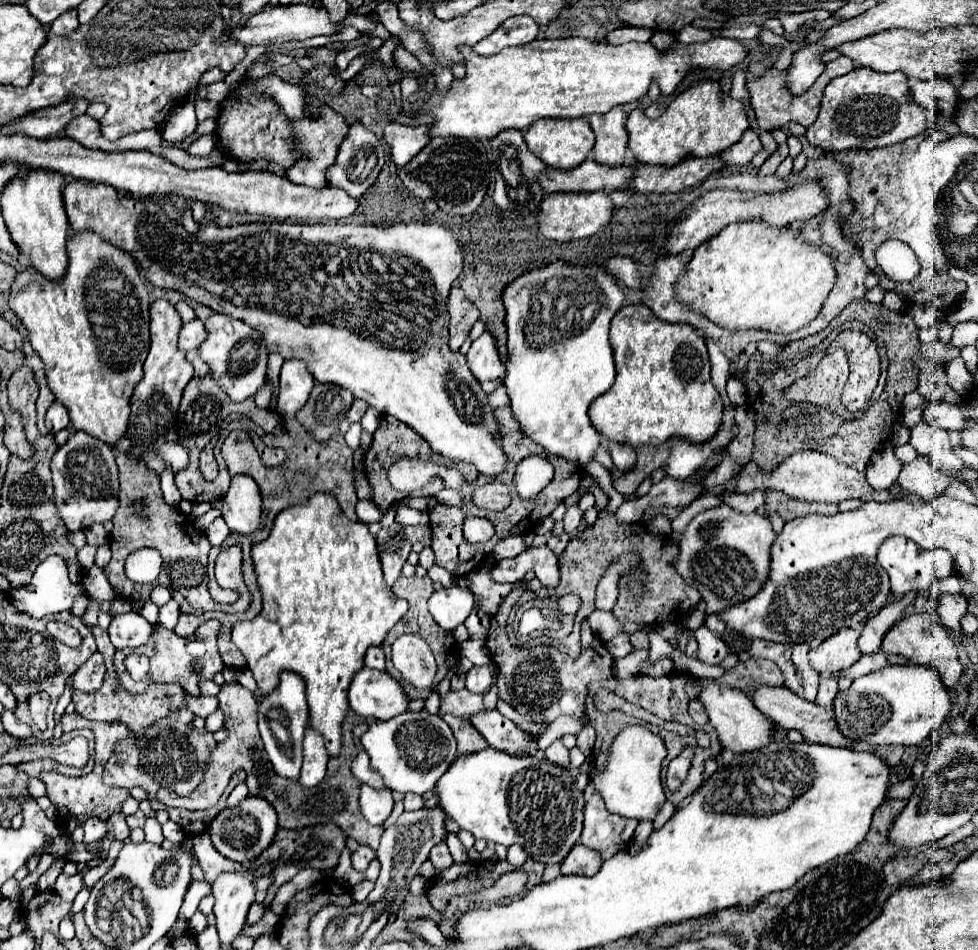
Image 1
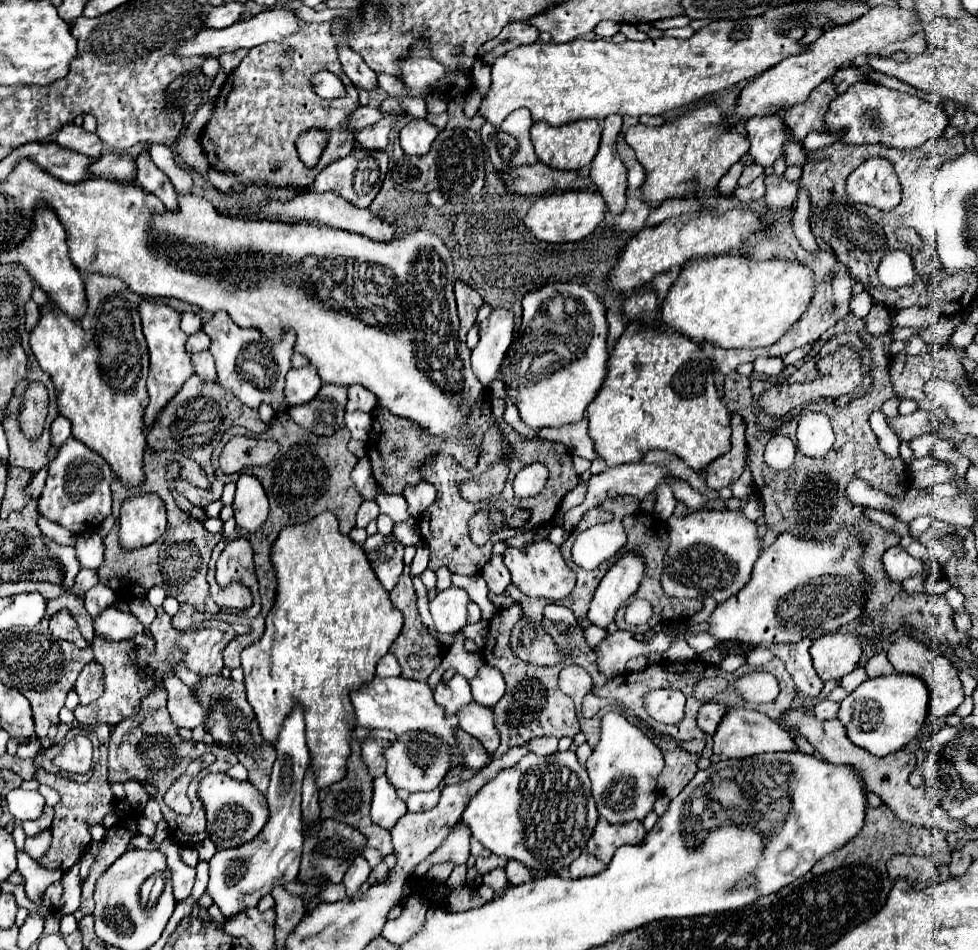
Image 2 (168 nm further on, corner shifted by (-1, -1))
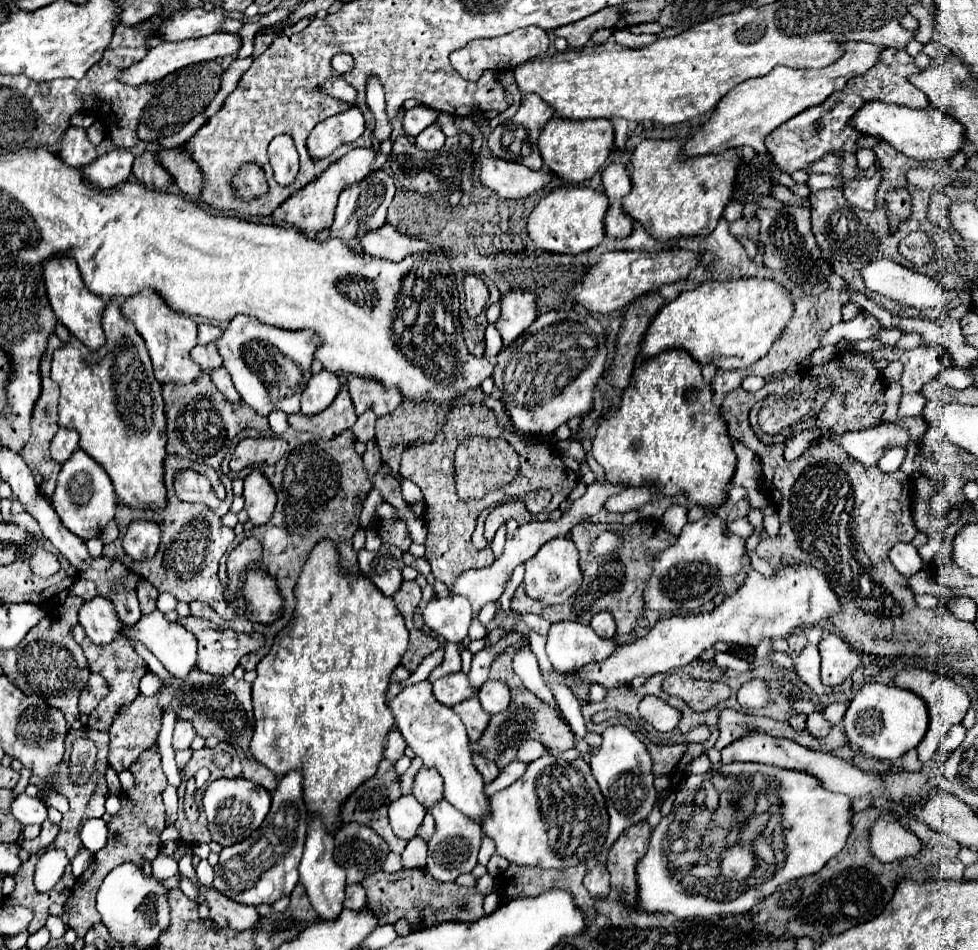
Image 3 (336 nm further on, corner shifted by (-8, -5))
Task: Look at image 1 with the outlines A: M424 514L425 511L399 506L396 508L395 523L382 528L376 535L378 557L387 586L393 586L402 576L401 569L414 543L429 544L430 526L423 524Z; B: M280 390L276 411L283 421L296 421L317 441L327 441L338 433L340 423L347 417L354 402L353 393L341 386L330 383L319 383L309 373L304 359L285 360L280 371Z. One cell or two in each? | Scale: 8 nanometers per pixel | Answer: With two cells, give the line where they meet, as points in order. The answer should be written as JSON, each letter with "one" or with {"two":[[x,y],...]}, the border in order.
{"A":{"two":[[395,522],[409,524],[422,524]]},"B":{"two":[[315,381],[303,406],[296,413],[295,420]]}}

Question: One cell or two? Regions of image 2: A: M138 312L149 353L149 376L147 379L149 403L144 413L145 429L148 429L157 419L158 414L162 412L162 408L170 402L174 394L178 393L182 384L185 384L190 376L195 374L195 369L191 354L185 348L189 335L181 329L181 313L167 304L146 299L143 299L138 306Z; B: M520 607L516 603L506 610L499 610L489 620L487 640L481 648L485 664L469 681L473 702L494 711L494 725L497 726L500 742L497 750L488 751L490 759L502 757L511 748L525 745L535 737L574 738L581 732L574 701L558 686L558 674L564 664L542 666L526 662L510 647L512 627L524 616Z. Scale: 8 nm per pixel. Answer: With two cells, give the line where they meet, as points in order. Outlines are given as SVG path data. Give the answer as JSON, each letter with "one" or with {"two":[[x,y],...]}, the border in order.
{"A":"one","B":{"two":[[485,663],[493,665],[500,672],[505,683],[504,692],[493,707]]}}

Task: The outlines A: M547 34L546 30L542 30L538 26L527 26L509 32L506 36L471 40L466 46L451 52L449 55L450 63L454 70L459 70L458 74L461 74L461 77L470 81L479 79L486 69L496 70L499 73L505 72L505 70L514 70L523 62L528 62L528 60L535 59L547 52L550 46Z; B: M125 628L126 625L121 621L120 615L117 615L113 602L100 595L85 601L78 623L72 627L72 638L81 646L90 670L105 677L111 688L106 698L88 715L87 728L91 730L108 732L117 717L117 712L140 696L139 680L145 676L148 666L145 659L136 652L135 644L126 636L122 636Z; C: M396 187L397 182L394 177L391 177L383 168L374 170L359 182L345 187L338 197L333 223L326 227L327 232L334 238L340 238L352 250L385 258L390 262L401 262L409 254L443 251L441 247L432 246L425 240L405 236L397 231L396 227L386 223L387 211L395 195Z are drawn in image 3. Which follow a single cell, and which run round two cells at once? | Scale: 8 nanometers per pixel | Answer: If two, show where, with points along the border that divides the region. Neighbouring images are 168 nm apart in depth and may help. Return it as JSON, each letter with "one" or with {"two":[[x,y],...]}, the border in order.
{"A":"one","B":{"two":[[79,622],[84,633],[97,644],[109,644],[118,636],[121,636]]},"C":{"two":[[385,223],[374,229],[359,232],[355,236],[364,252]]}}

